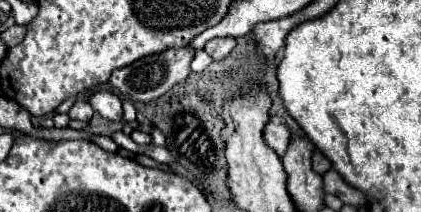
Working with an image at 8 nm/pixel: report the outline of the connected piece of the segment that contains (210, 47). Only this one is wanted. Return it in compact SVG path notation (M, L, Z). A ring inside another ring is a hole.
M215 37L205 43L205 51L213 57L213 61L219 61L219 59L225 59L235 45L237 45L237 39L233 37Z

